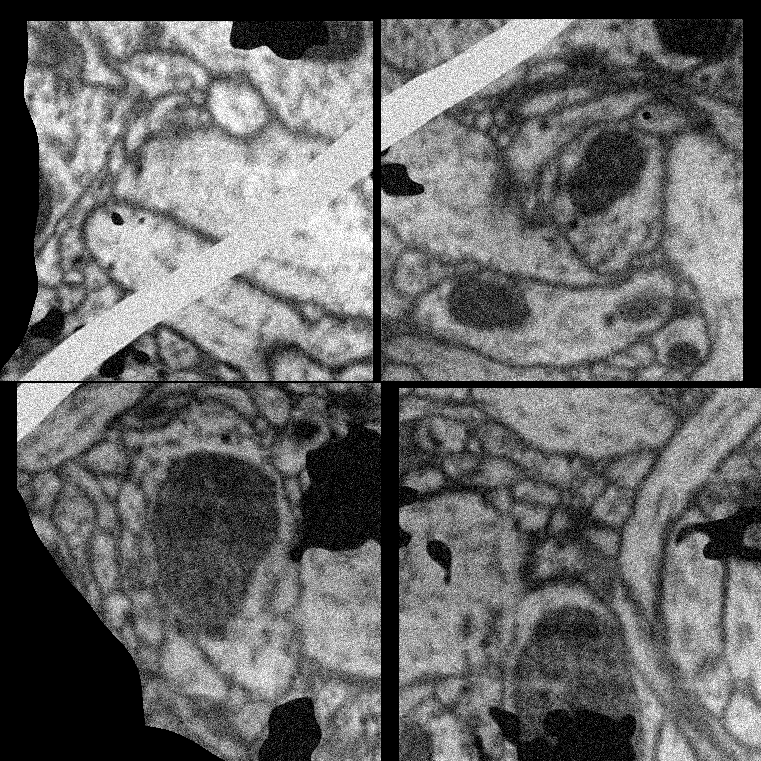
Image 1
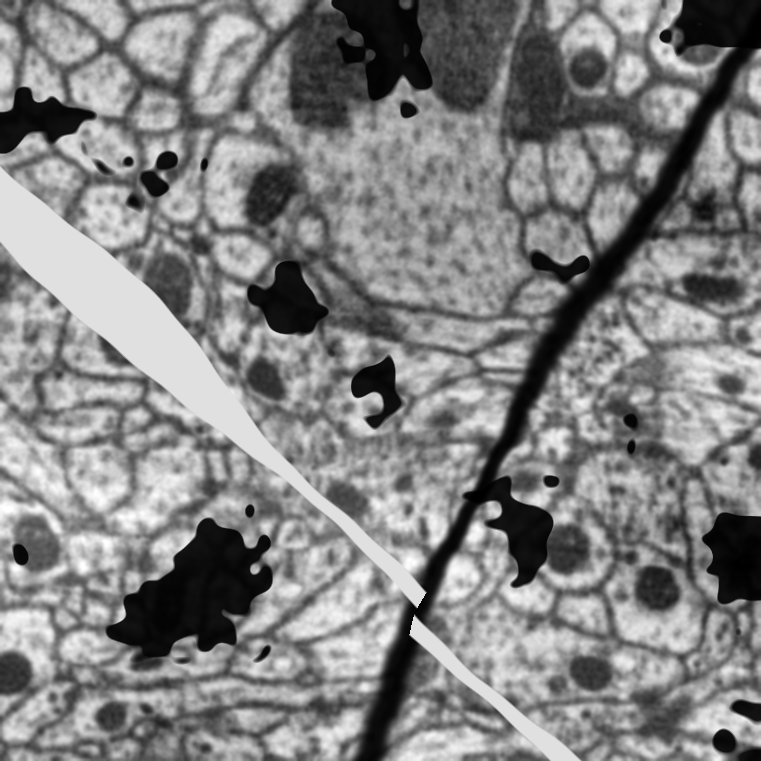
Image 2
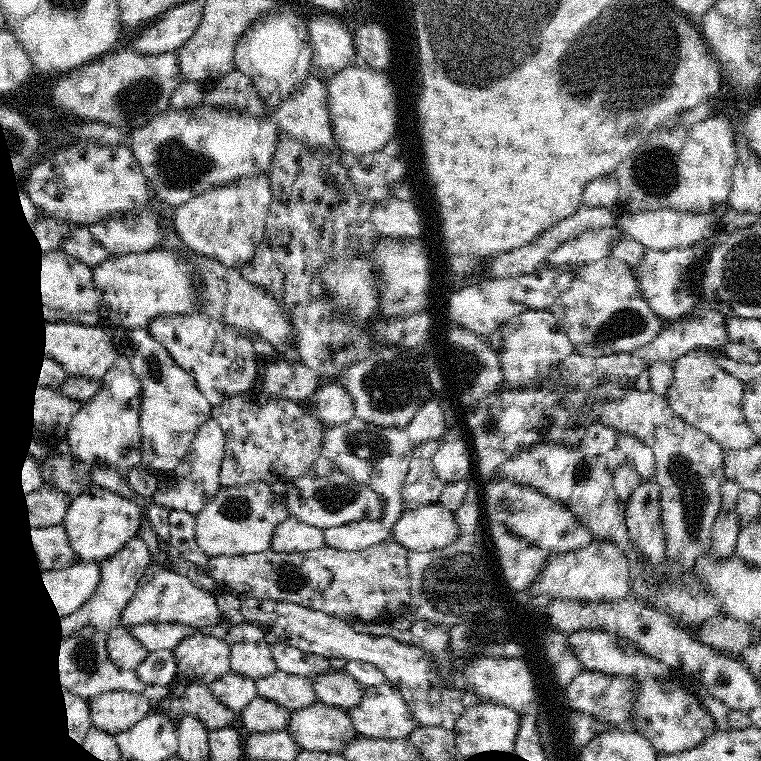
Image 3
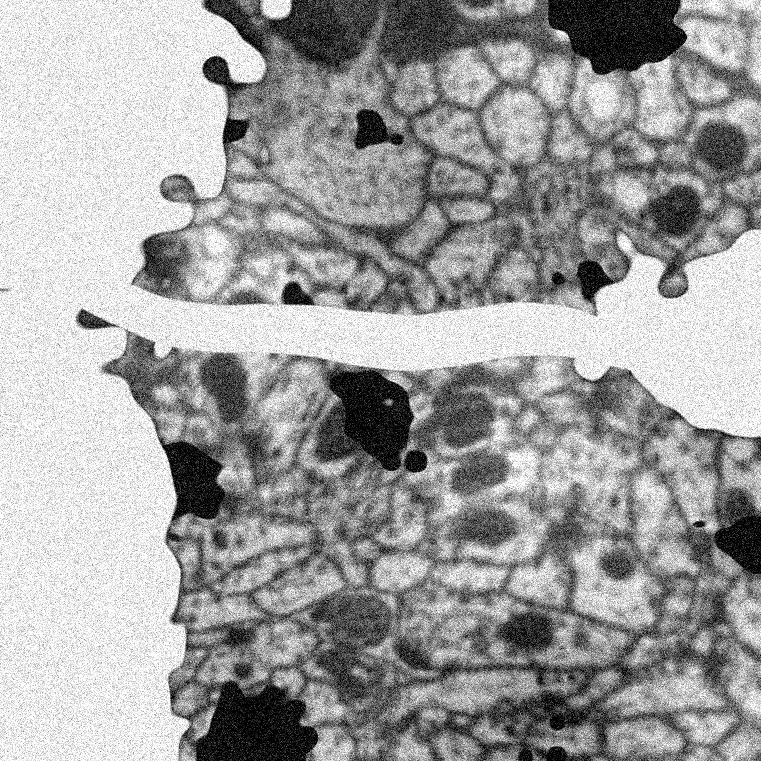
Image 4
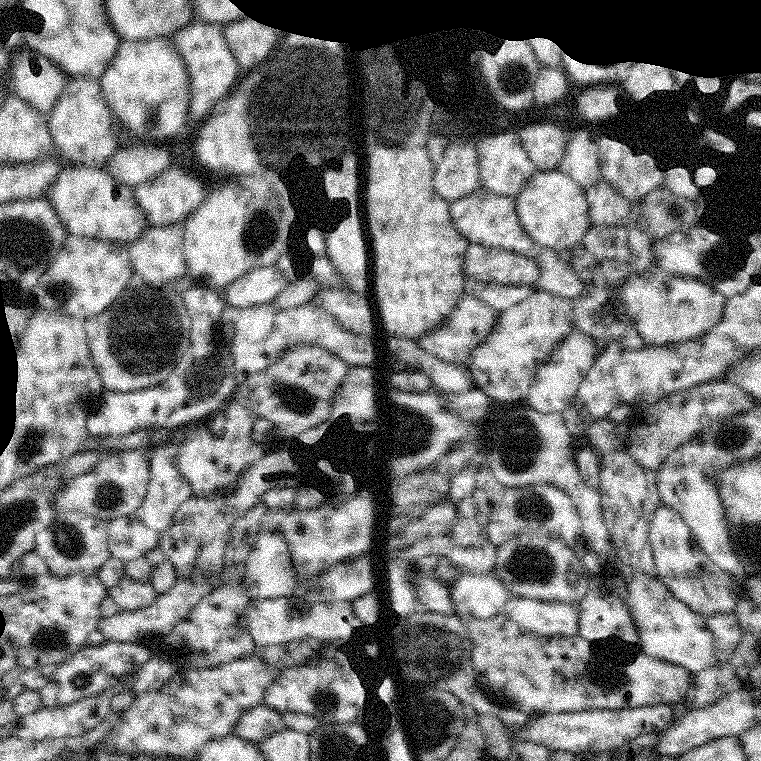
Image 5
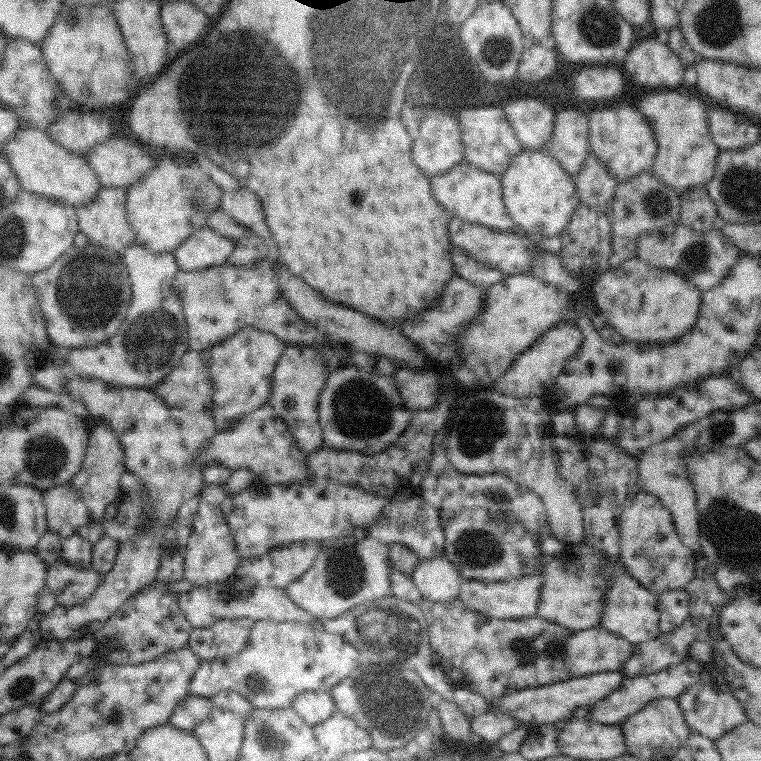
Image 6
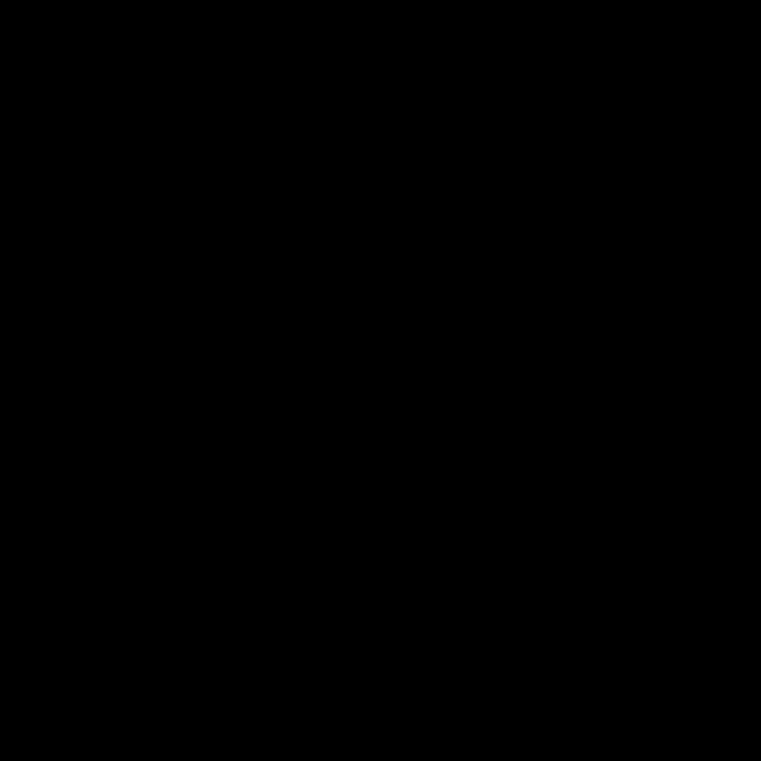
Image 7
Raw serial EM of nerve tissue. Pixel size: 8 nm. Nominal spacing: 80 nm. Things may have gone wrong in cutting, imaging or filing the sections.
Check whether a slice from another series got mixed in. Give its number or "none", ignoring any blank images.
1

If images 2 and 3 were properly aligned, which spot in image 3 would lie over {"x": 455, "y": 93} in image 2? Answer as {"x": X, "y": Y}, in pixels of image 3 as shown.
{"x": 479, "y": 75}

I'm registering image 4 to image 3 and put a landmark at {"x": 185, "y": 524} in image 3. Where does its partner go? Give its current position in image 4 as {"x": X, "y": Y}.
{"x": 670, "y": 598}

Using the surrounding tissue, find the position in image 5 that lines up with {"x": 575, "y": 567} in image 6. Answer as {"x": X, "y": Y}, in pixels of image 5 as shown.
{"x": 615, "y": 585}

